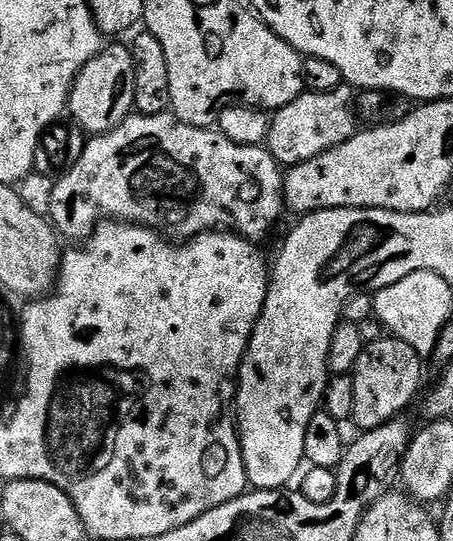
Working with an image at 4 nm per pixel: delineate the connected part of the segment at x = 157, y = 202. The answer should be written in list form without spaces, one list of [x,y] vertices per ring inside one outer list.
[[[132,114],[111,132],[92,135],[77,166],[55,180],[49,220],[56,233],[68,236],[71,242],[90,240],[95,227],[108,220],[152,228],[175,242],[186,242],[212,230],[226,230],[252,242],[263,242],[285,213],[284,175],[284,169],[266,147],[237,146],[217,130],[187,124],[174,114]]]

